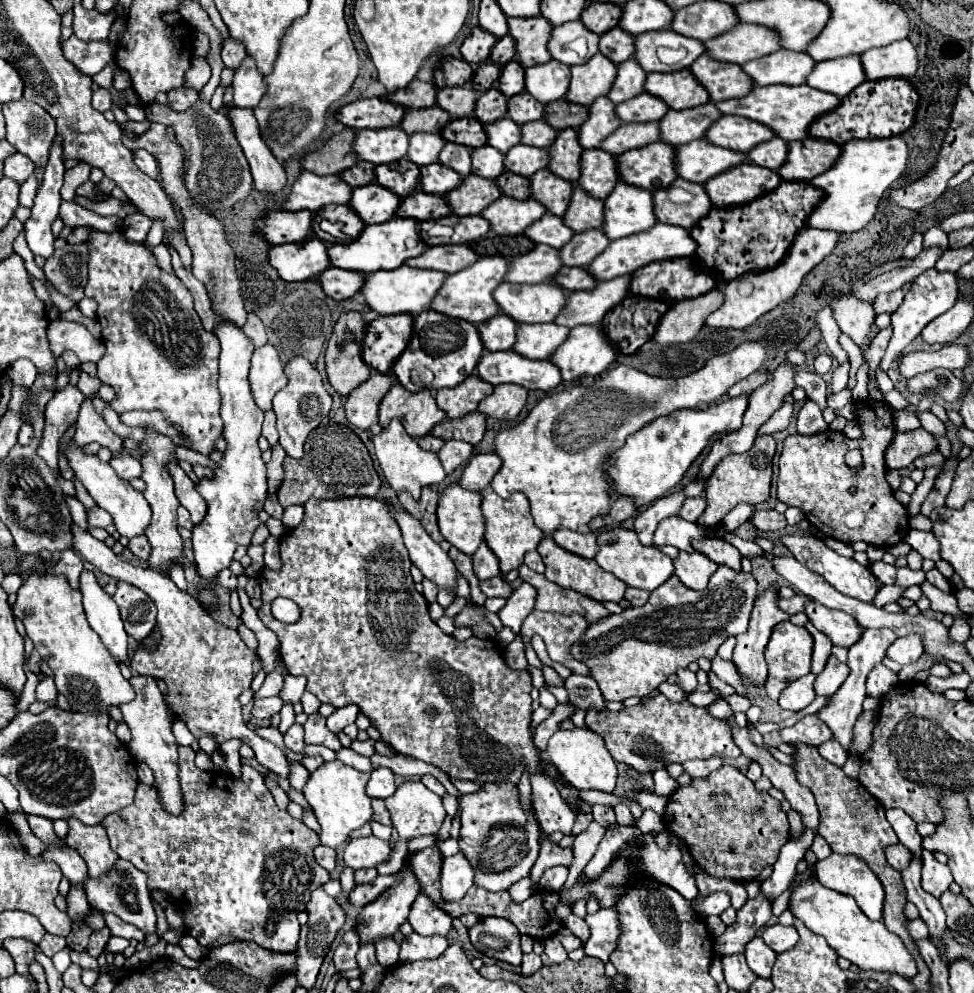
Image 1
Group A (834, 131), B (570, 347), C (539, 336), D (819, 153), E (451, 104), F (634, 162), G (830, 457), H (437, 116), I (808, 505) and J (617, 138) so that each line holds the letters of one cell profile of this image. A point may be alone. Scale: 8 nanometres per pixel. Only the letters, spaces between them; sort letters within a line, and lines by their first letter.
A
B
C
D
E
F
G I
H
J

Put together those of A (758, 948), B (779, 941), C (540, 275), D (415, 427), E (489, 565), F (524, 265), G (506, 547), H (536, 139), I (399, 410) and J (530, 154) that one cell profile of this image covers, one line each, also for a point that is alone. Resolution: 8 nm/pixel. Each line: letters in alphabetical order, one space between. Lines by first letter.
A
B
C F
D I
E
G
H
J

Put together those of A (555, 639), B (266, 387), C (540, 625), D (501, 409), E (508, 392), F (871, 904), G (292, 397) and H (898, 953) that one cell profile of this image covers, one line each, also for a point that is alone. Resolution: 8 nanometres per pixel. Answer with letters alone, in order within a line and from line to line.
A C
B
D E
F
G
H

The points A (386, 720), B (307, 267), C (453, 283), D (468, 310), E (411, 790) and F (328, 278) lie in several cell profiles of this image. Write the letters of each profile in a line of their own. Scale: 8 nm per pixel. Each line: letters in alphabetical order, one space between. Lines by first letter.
A
B
C D
E
F

